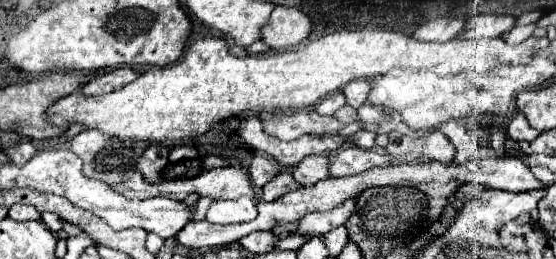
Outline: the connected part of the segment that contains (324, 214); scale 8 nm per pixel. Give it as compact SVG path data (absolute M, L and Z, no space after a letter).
M347 199L343 205L331 209L331 211L315 211L299 219L299 235L325 235L333 231L335 227L345 225L345 221L353 215L355 211L355 199Z

